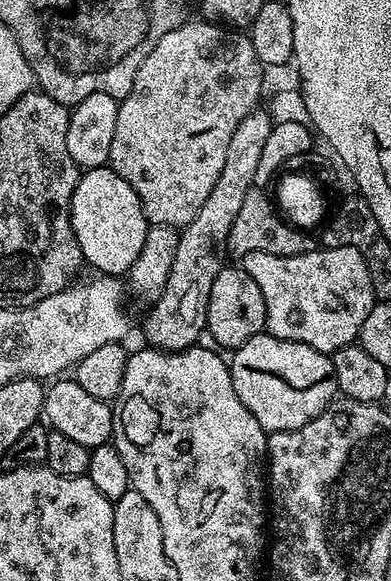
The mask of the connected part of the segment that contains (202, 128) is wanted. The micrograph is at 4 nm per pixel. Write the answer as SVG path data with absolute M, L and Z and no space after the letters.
M186 21L180 23L171 33L161 38L147 53L147 61L139 65L139 73L135 73L135 81L131 85L131 93L127 93L125 98L117 104L117 116L115 117L115 137L111 141L111 153L109 154L108 166L112 167L135 193L141 202L141 208L145 218L149 220L154 227L172 227L174 229L183 229L203 209L203 201L207 201L207 196L211 193L211 188L215 181L219 181L219 172L223 169L223 161L227 161L227 144L235 134L235 128L247 113L251 113L258 106L257 98L261 95L261 71L263 64L259 57L255 57L255 45L251 45L248 34L242 33L237 29L230 29L217 21L200 21L201 23L192 23Z

